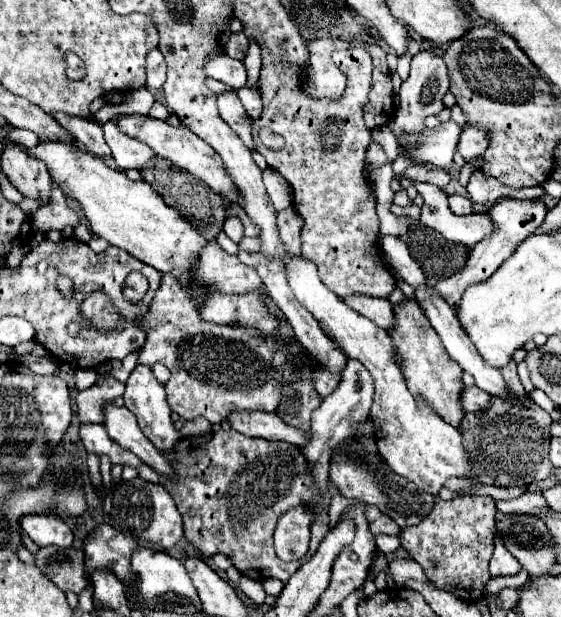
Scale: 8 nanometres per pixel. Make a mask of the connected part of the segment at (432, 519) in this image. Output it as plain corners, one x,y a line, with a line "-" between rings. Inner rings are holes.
458,497
454,501
436,499
432,513
428,513
420,525
402,529
400,545
416,563
420,563
426,577
436,587
456,593
462,601
476,601
482,597
486,581
490,579
488,561
494,551
495,521
496,507
490,497

